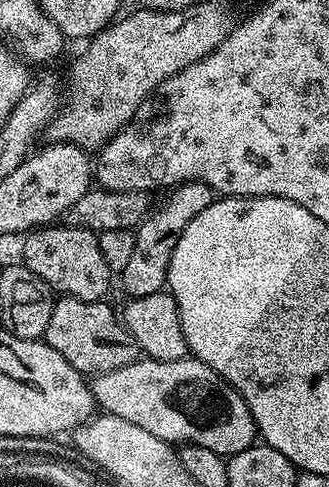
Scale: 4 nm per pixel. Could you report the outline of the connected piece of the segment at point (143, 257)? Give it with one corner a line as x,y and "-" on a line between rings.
189,180
180,184
166,193
167,201
159,209
152,211
144,219
135,232
135,245
133,246
133,258
129,258
129,266
121,274
123,288
128,297
134,298
164,291
167,283
167,271
169,270
169,258
173,258
173,246
177,246
177,238
217,198
217,193
208,184
200,180

